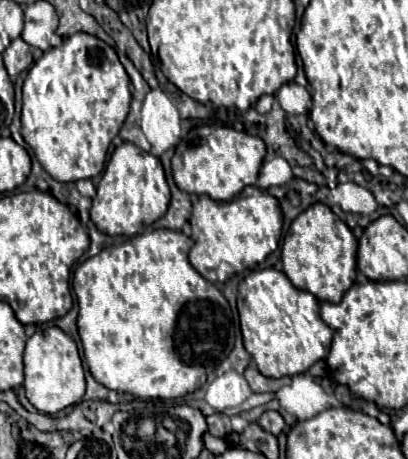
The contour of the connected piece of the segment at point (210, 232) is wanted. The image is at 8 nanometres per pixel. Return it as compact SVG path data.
M271 194L261 196L239 196L231 202L215 202L209 196L201 196L191 212L191 228L193 228L193 248L188 254L191 266L211 282L211 272L215 276L213 282L227 282L235 274L261 264L271 252L277 250L283 228L283 214L279 202Z

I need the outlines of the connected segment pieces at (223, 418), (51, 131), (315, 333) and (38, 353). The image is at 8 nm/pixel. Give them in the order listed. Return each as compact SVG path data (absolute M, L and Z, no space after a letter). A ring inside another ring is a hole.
M217 412L213 416L207 416L207 424L209 424L209 434L217 438L227 438L227 434L231 432L231 422L227 414Z
M79 32L63 40L61 46L49 48L29 70L23 84L23 114L21 136L33 148L41 166L59 182L77 182L81 178L97 176L107 158L109 144L119 133L127 118L131 102L129 76L121 66L115 50L103 40Z
M275 268L251 272L241 284L237 292L237 310L239 312L239 326L243 334L245 350L253 356L259 372L267 378L283 378L307 372L315 362L323 360L331 348L331 328L323 324L319 316L319 302L309 292L297 290L283 272Z
M57 326L39 328L25 344L25 394L27 400L43 414L57 414L67 406L83 400L85 374L77 344Z

